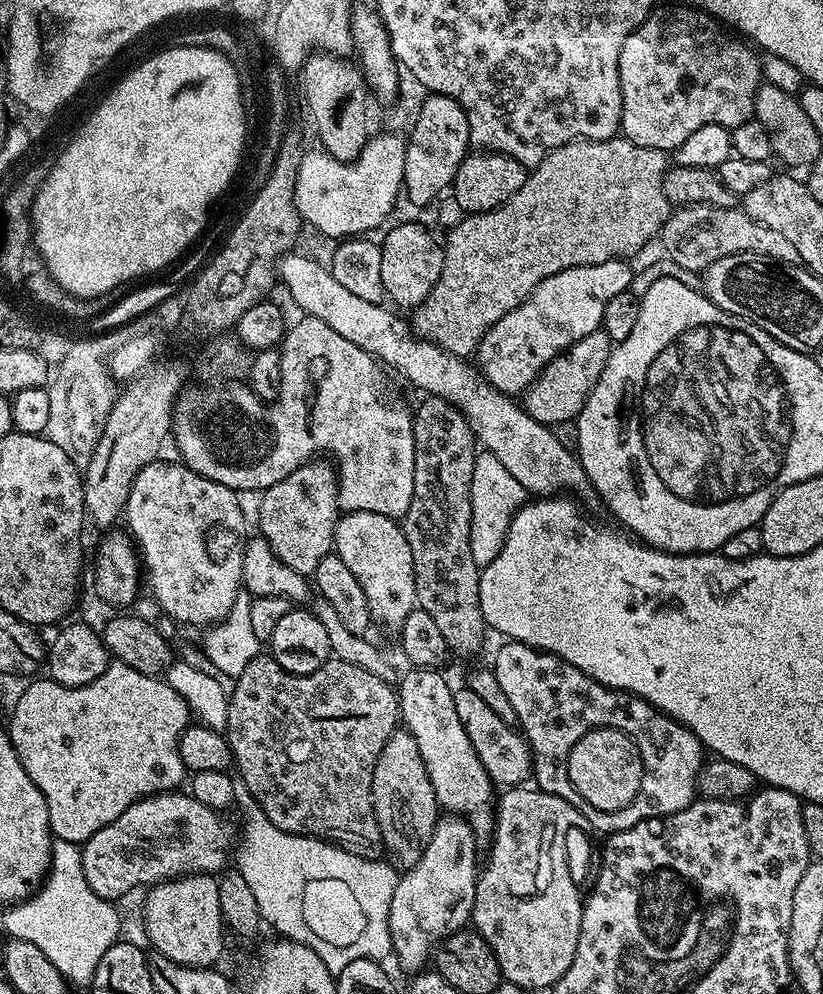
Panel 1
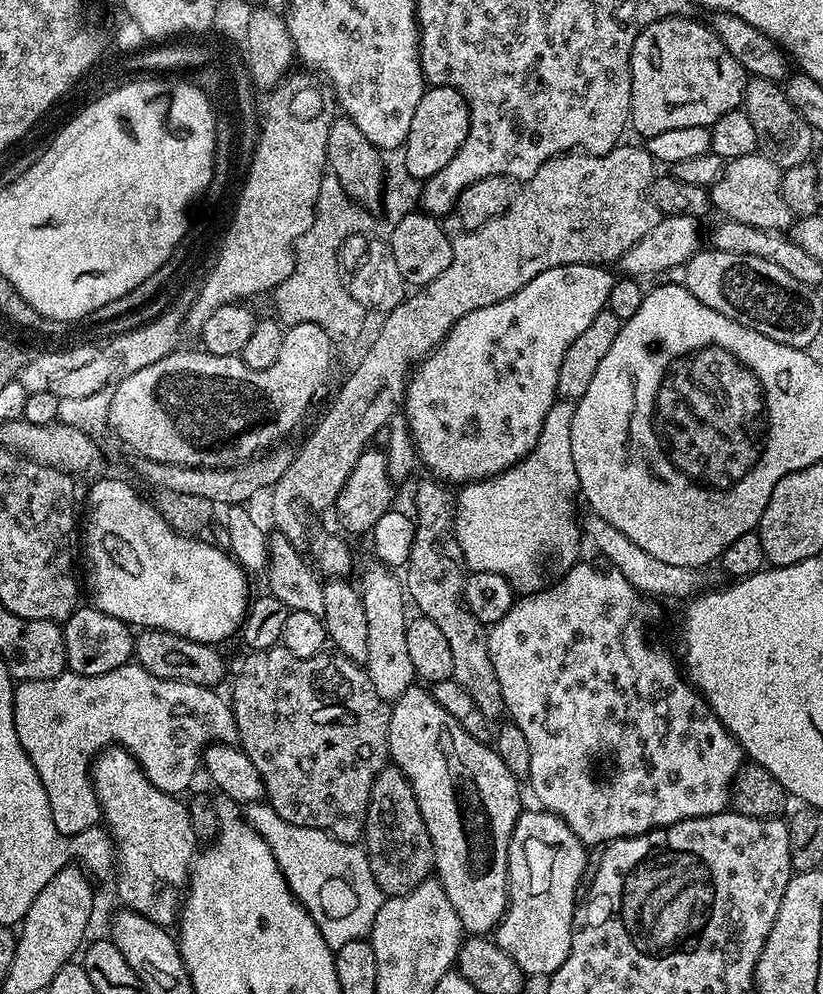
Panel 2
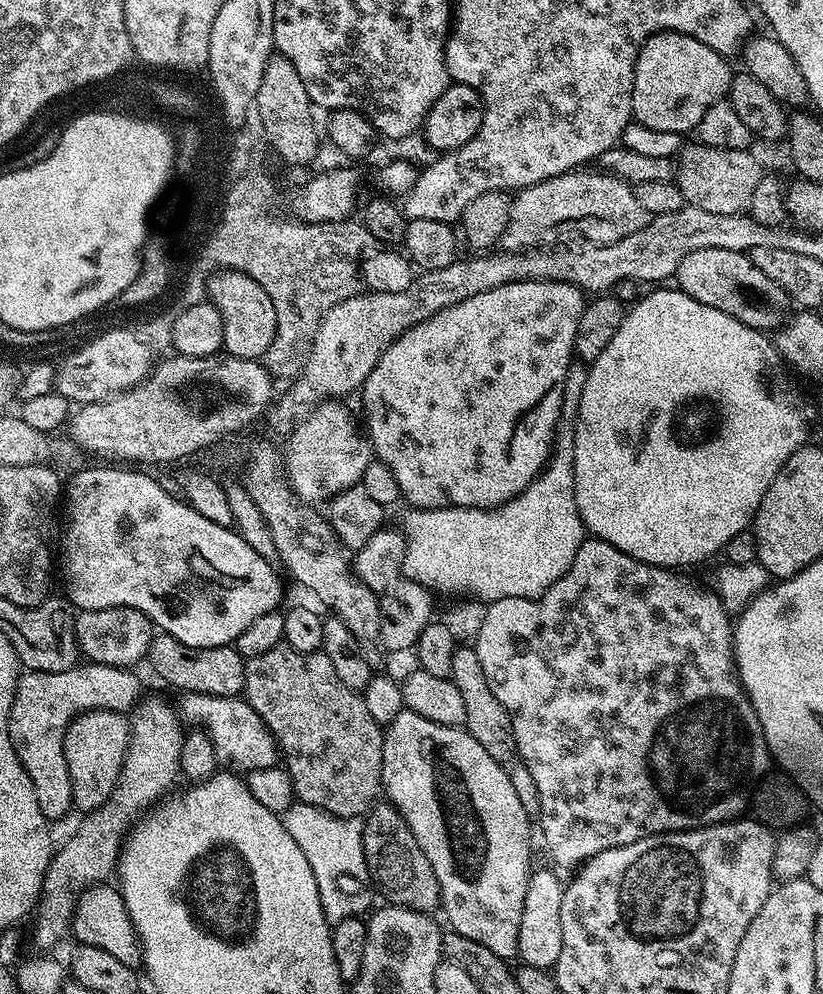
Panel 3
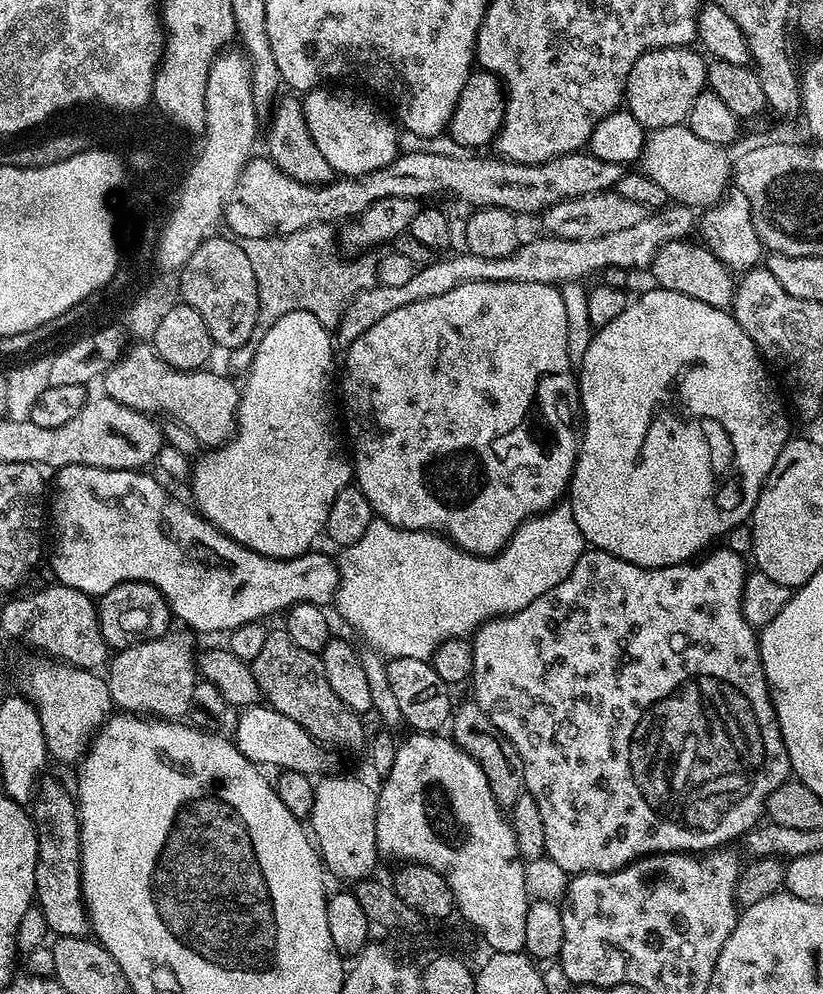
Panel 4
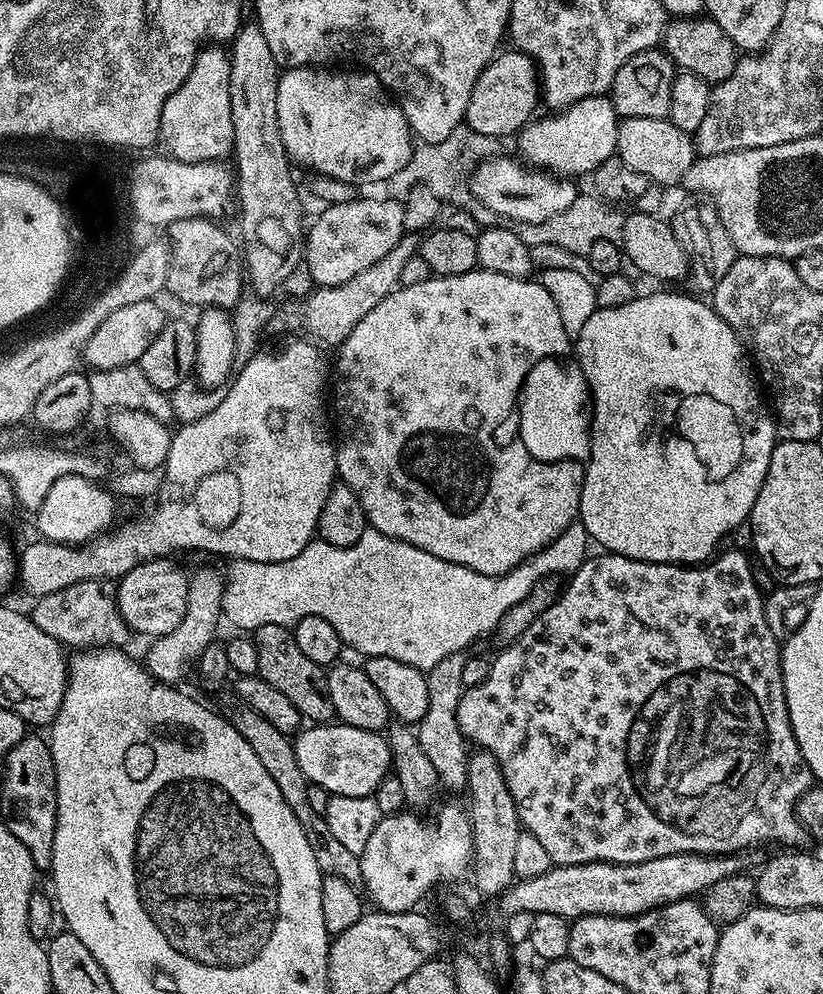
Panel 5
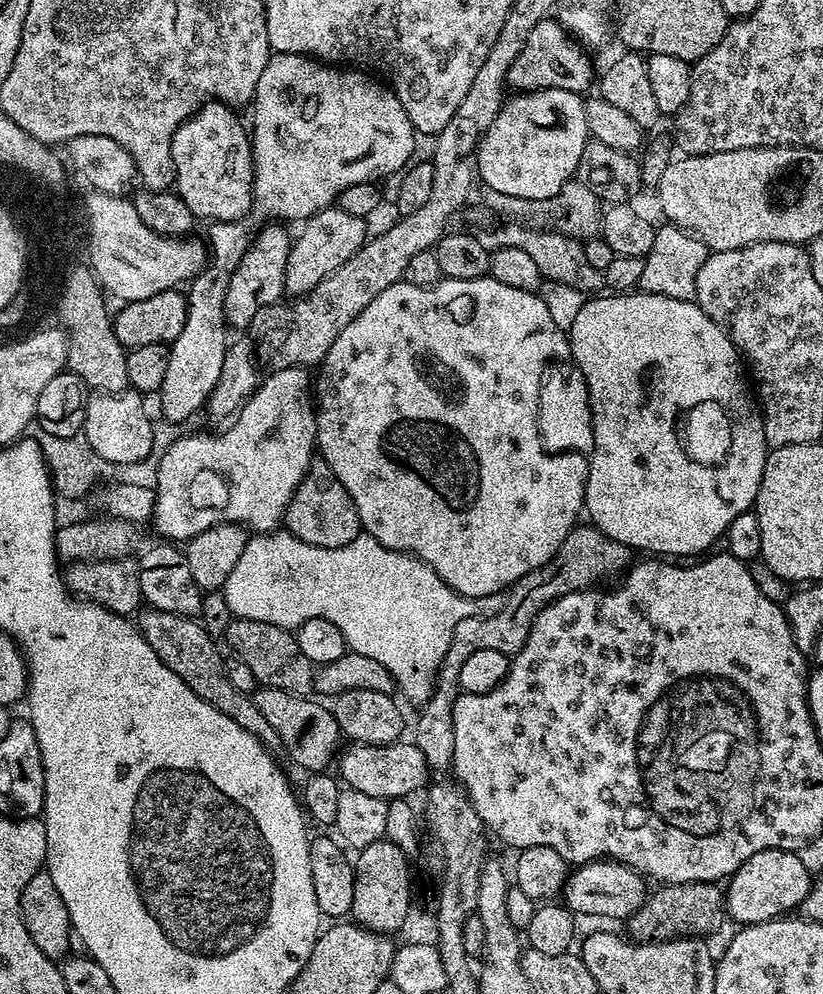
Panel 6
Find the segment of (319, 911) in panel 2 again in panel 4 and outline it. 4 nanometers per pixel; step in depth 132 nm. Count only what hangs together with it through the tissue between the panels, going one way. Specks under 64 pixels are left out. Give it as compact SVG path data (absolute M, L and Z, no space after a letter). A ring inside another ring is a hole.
M325 775L315 781L314 810L310 817L310 832L321 861L329 873L340 880L359 882L373 875L378 861L376 850L375 787L352 776ZM325 779L325 780L324 780ZM312 824L312 828L311 828ZM316 835L316 836L315 836Z

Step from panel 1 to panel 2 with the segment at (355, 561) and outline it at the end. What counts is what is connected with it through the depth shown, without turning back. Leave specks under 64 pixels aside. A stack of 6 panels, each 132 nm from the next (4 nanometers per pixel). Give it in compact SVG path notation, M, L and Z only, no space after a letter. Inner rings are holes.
M369 558L360 568L358 587L362 606L366 606L366 626L368 627L368 677L374 682L374 690L383 700L394 702L408 688L413 687L416 671L410 663L410 653L406 647L406 626L410 619L409 613L404 613L406 605L406 588L401 577L391 567L380 560Z

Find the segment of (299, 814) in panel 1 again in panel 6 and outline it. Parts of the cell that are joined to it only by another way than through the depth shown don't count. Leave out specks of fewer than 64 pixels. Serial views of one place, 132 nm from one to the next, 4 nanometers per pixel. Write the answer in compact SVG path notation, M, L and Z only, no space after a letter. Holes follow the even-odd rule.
M234 618L228 627L226 643L233 648L235 659L246 662L250 671L254 673L257 685L265 688L281 688L292 692L295 696L311 697L314 692L314 666L302 649L298 647L295 635L289 629L282 626L270 626L270 622L258 622L257 620L242 620Z

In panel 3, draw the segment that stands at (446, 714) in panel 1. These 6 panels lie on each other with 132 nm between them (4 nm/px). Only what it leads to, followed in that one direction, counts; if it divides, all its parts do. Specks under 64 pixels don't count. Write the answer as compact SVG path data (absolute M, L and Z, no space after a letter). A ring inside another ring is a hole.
M410 711L399 712L384 728L384 749L382 750L382 792L387 803L392 804L406 818L406 826L410 826L410 834L418 838L418 846L422 846L422 854L434 866L434 878L438 878L440 887L440 902L442 912L448 915L451 931L462 934L466 938L474 938L474 942L482 942L486 950L498 954L498 958L511 961L518 953L518 926L522 922L522 906L526 902L526 890L528 889L528 877L532 864L532 832L534 836L534 824L530 821L530 814L526 806L518 798L514 790L514 782L509 769L499 764L463 727L451 728L442 726L438 722L430 722L430 718L422 718L422 714L414 714Z

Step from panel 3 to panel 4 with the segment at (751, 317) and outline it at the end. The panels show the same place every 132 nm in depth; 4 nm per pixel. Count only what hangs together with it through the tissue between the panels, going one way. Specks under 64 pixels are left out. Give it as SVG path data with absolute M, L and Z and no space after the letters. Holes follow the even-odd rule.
M685 238L671 240L662 246L650 265L650 273L656 279L653 281L666 290L686 294L686 298L698 298L698 302L706 302L706 306L731 309L732 299L736 296L737 277L707 246L703 243L691 244L692 242Z

